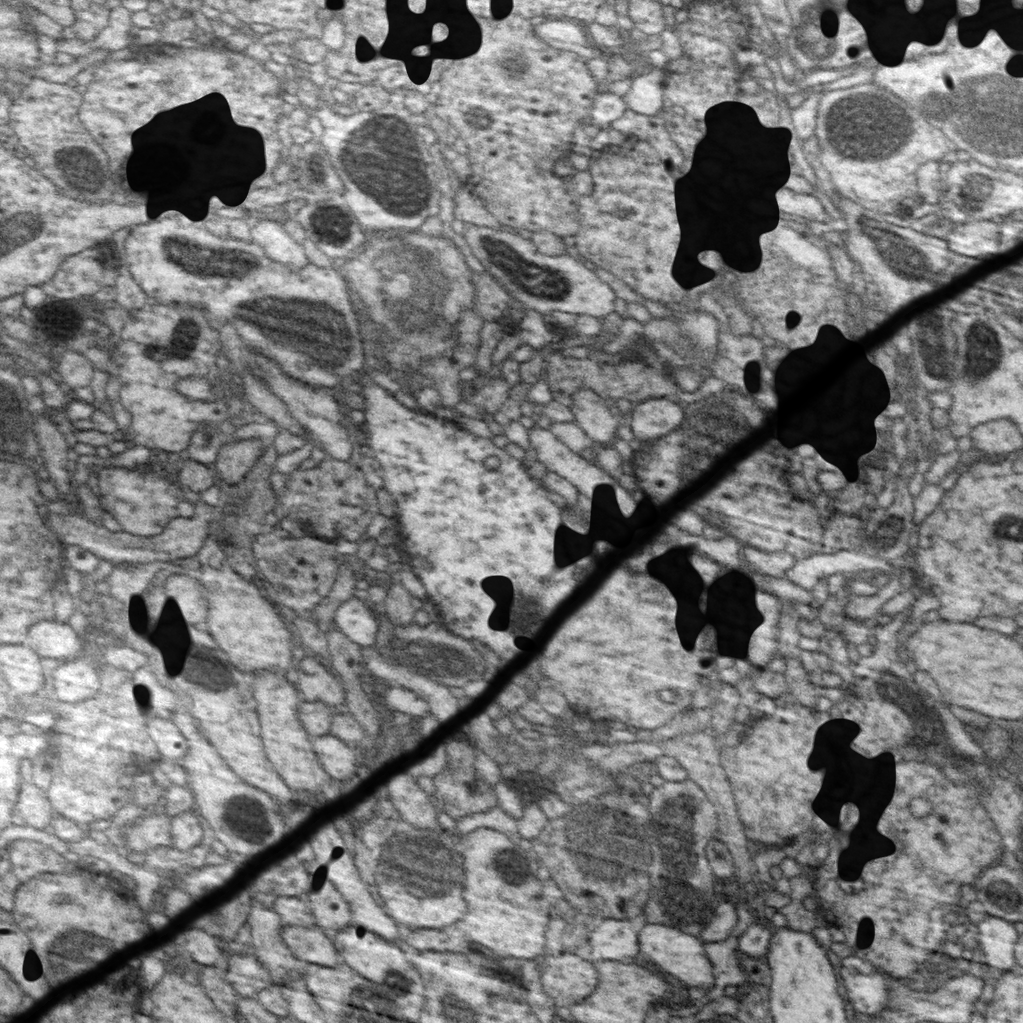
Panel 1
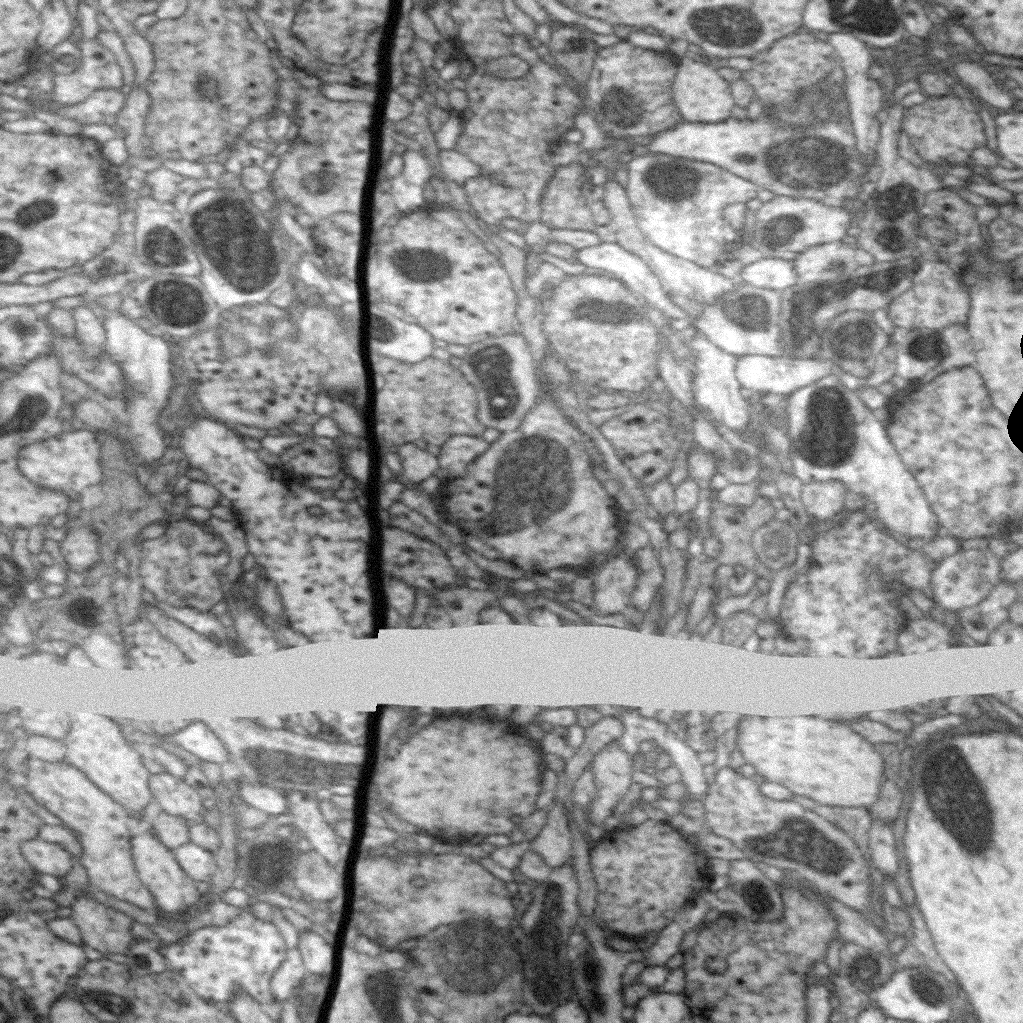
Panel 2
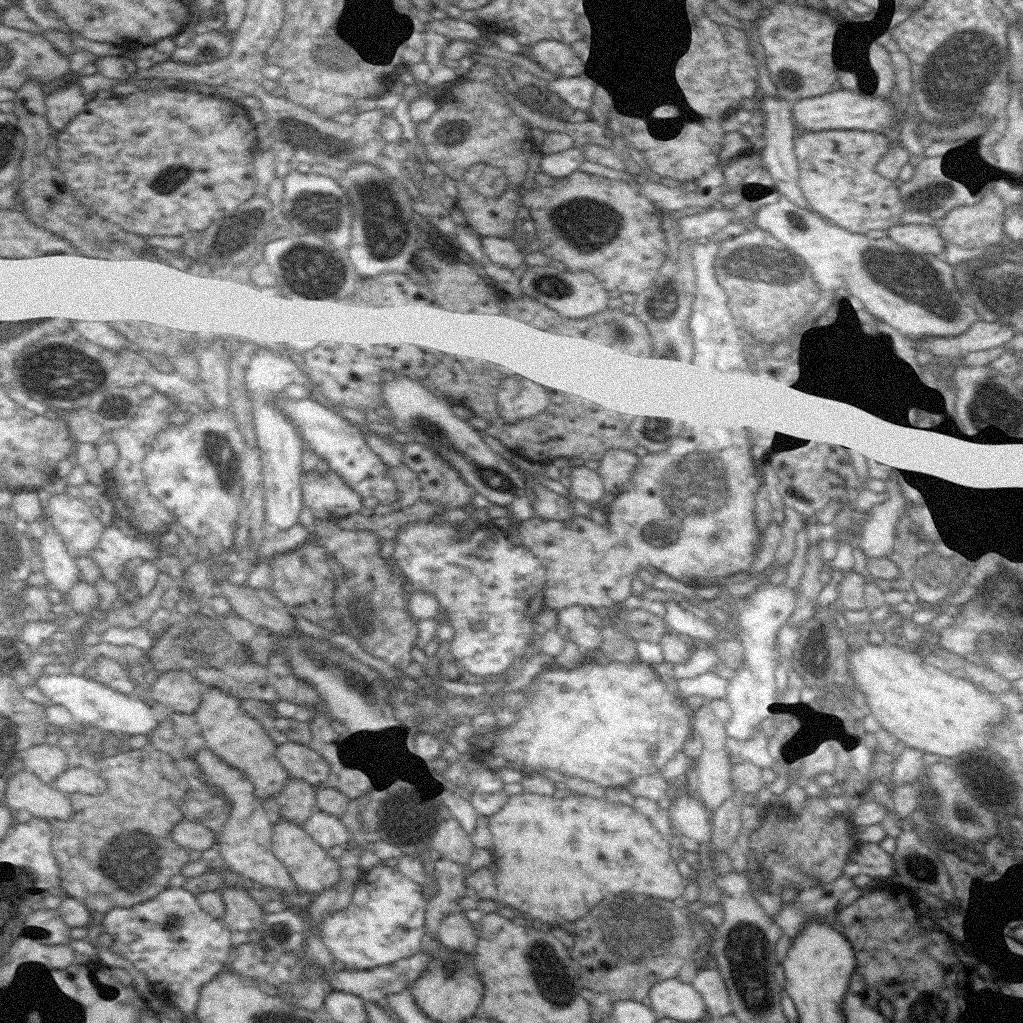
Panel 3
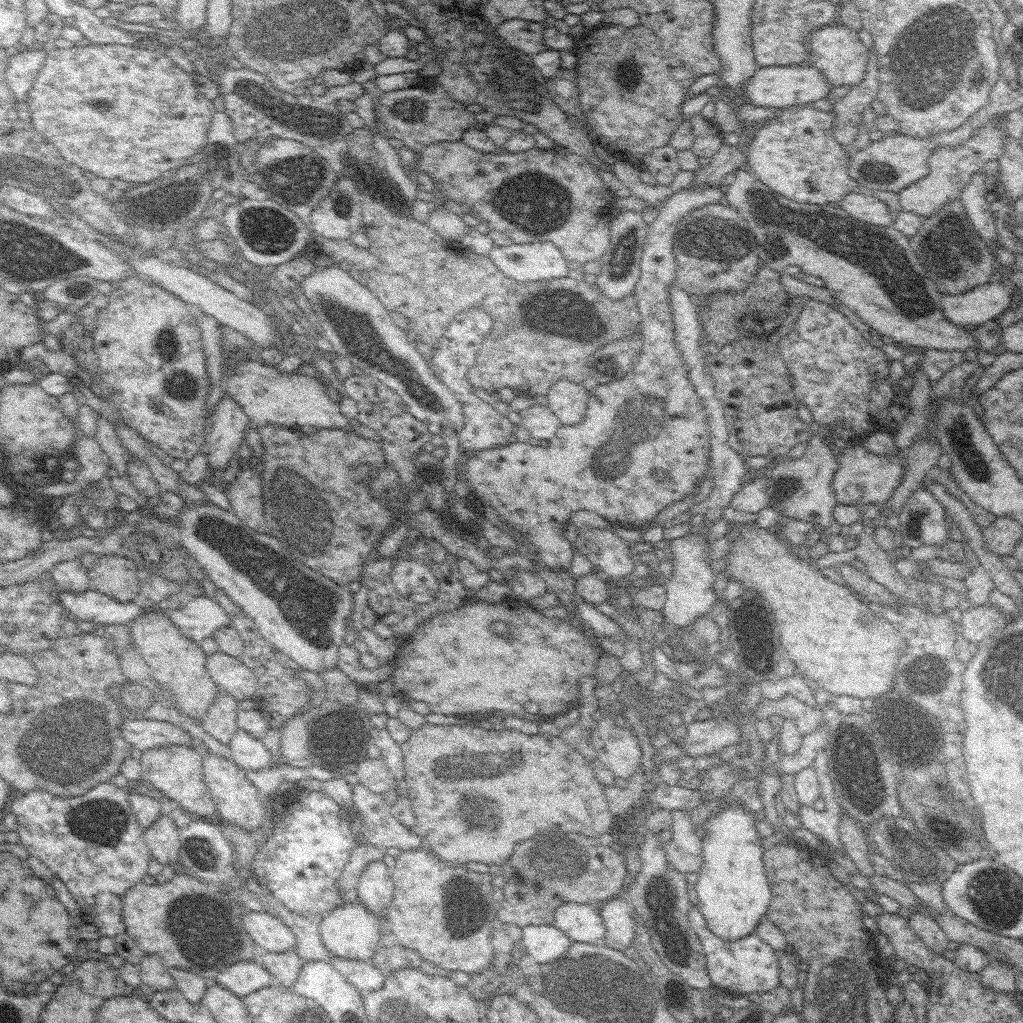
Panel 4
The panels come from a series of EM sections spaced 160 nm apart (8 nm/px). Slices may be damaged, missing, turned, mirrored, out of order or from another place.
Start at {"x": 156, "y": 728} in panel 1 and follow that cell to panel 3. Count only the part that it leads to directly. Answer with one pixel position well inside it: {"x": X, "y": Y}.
{"x": 194, "y": 837}

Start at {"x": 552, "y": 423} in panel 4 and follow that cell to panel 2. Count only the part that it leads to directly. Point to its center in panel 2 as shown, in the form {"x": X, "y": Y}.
{"x": 418, "y": 465}

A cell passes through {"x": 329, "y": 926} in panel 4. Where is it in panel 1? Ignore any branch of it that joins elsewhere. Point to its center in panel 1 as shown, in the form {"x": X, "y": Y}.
{"x": 421, "y": 877}

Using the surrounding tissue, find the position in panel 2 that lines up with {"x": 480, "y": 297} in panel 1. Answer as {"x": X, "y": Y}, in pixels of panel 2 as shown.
{"x": 324, "y": 350}

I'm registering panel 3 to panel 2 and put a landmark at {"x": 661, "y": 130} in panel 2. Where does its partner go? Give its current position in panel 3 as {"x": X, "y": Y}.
{"x": 821, "y": 88}

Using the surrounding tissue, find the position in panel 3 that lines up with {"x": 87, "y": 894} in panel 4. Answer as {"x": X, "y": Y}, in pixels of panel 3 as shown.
{"x": 174, "y": 1001}

